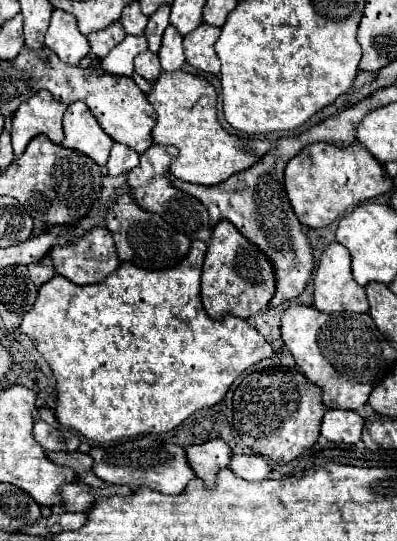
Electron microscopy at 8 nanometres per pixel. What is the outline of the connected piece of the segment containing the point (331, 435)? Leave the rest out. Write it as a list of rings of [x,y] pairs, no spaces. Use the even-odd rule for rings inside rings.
[[[329,409],[321,421],[321,435],[333,443],[357,443],[365,421],[355,411]]]

